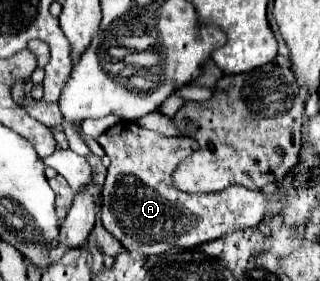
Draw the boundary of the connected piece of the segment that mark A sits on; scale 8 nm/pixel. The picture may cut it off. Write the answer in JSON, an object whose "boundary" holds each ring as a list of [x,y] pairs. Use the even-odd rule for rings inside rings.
{"boundary":[[[119,122],[103,132],[97,142],[111,158],[101,192],[101,220],[129,252],[151,256],[163,254],[175,246],[193,248],[229,232],[257,226],[265,214],[279,214],[283,206],[277,194],[265,198],[263,192],[253,192],[245,186],[229,186],[217,194],[205,196],[177,190],[171,176],[178,164],[198,149],[193,138],[167,137],[135,122]],[[181,212],[189,216],[189,222],[181,222]]]}

